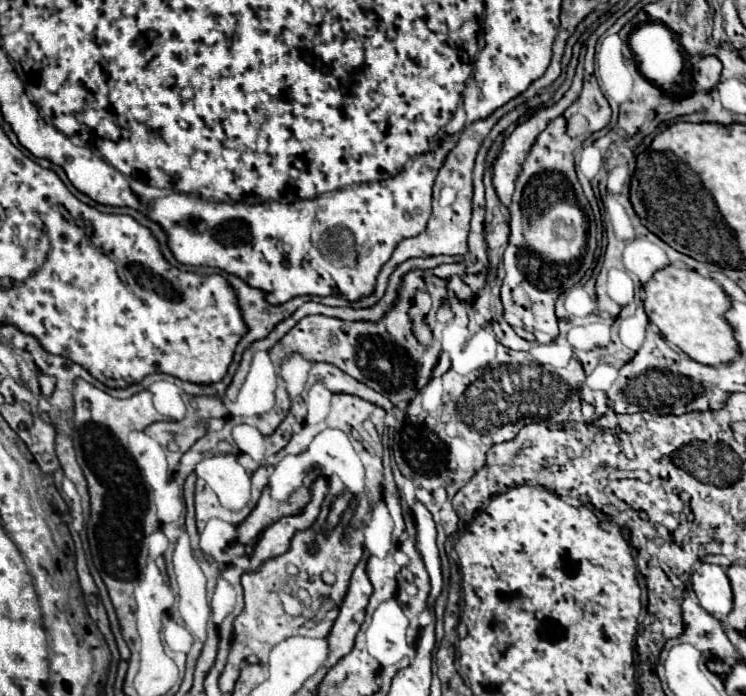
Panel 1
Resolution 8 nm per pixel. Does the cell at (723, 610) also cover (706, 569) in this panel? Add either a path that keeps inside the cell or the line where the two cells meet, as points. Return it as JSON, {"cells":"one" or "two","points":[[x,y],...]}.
{"cells":"one","points":[[718,590]]}

